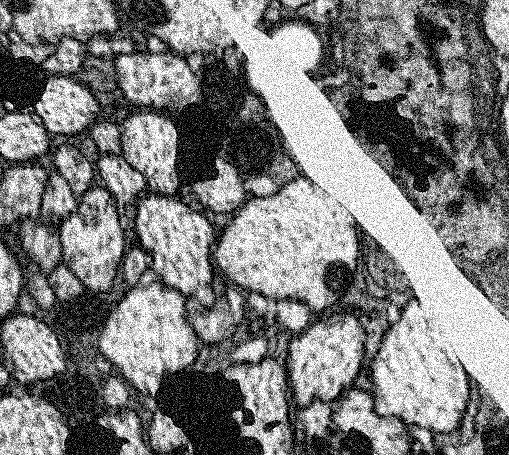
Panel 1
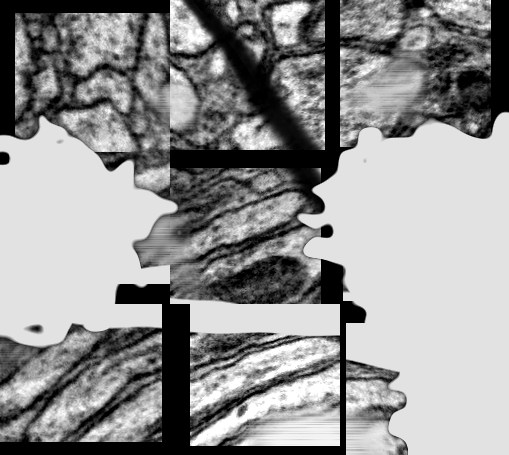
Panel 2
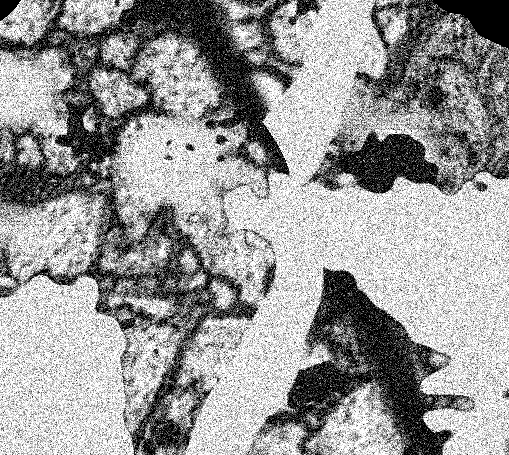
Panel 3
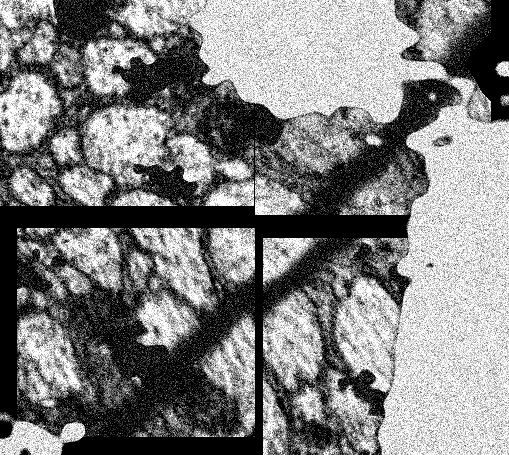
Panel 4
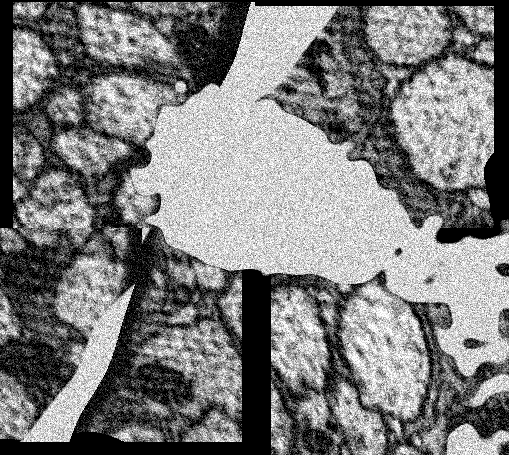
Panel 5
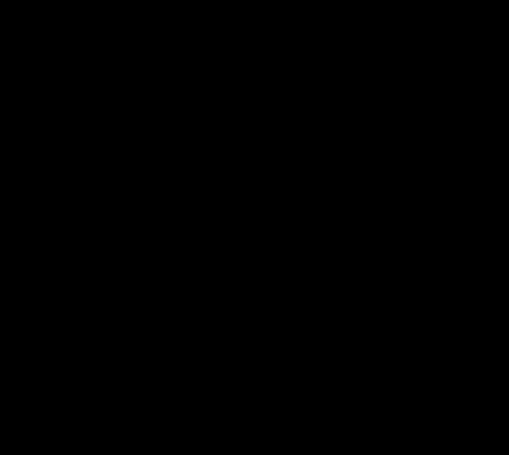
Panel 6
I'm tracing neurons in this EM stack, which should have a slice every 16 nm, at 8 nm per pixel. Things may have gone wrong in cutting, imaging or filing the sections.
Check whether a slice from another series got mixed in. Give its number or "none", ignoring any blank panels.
2

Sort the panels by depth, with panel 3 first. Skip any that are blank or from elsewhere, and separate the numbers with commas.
3, 4, 1, 5

